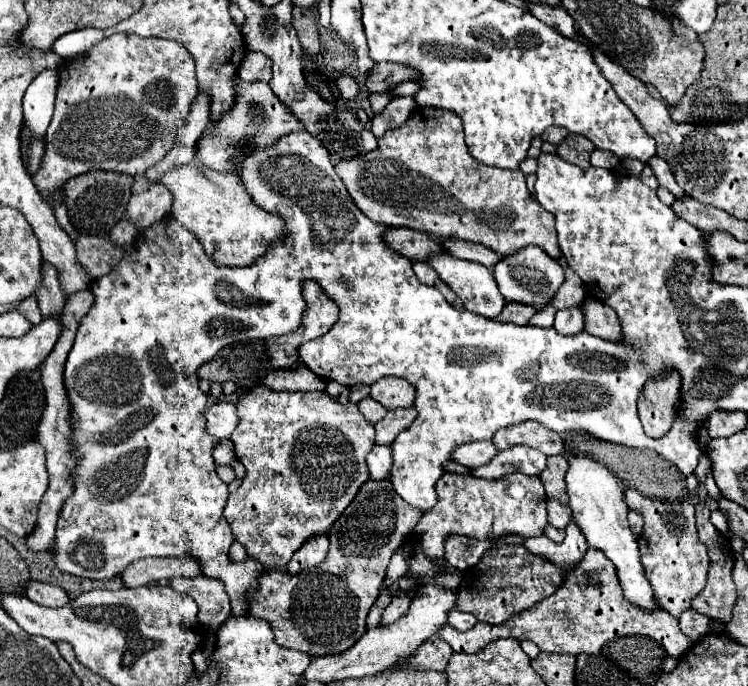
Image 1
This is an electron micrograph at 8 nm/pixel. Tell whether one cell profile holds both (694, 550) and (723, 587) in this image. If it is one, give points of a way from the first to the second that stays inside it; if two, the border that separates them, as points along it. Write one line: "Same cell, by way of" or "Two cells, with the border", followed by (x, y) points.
Two cells, with the border (696, 597), (706, 586), (710, 558), (708, 557), (706, 545), (698, 537), (695, 523)

